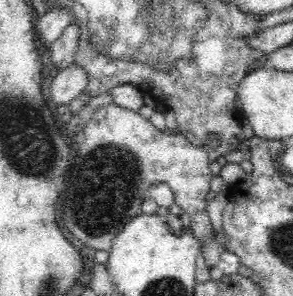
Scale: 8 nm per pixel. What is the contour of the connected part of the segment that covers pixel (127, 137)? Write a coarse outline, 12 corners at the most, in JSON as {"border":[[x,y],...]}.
{"border":[[99,107],[75,144],[59,222],[109,252],[166,183],[203,243],[207,143]]}

